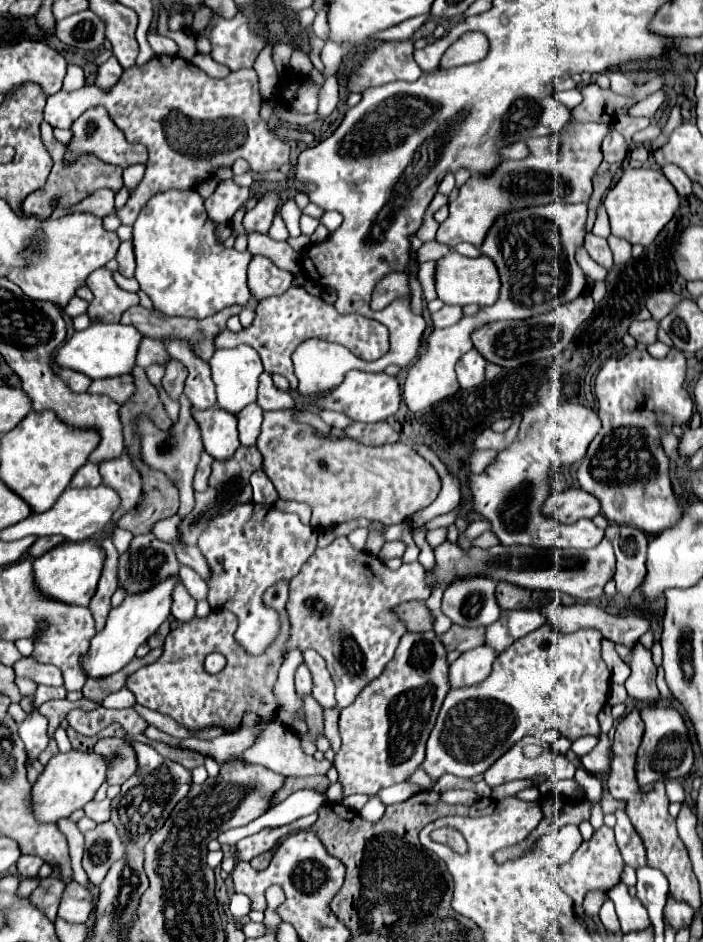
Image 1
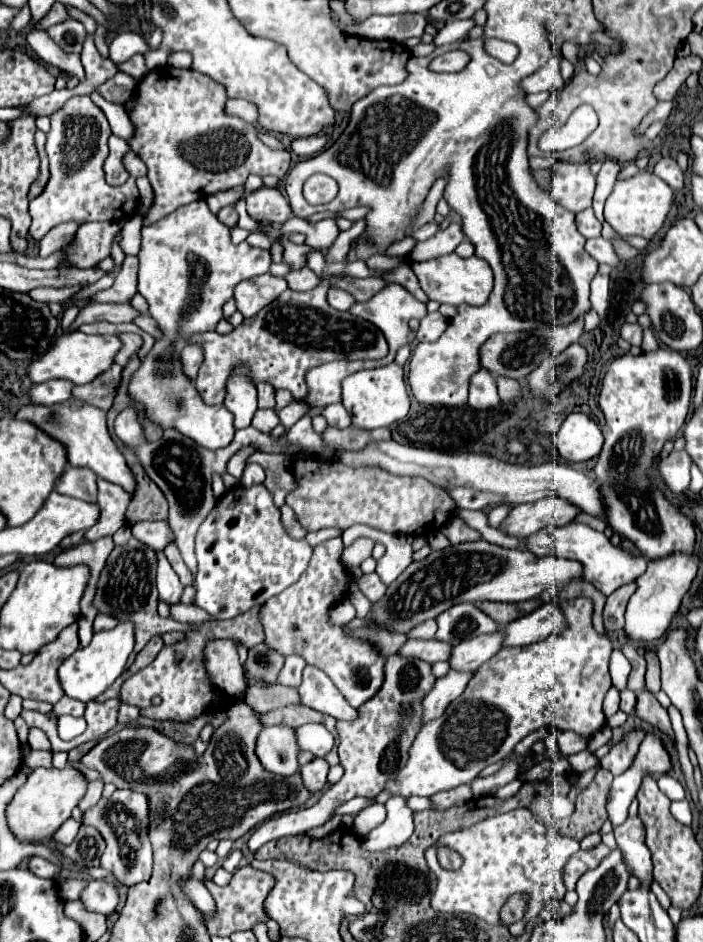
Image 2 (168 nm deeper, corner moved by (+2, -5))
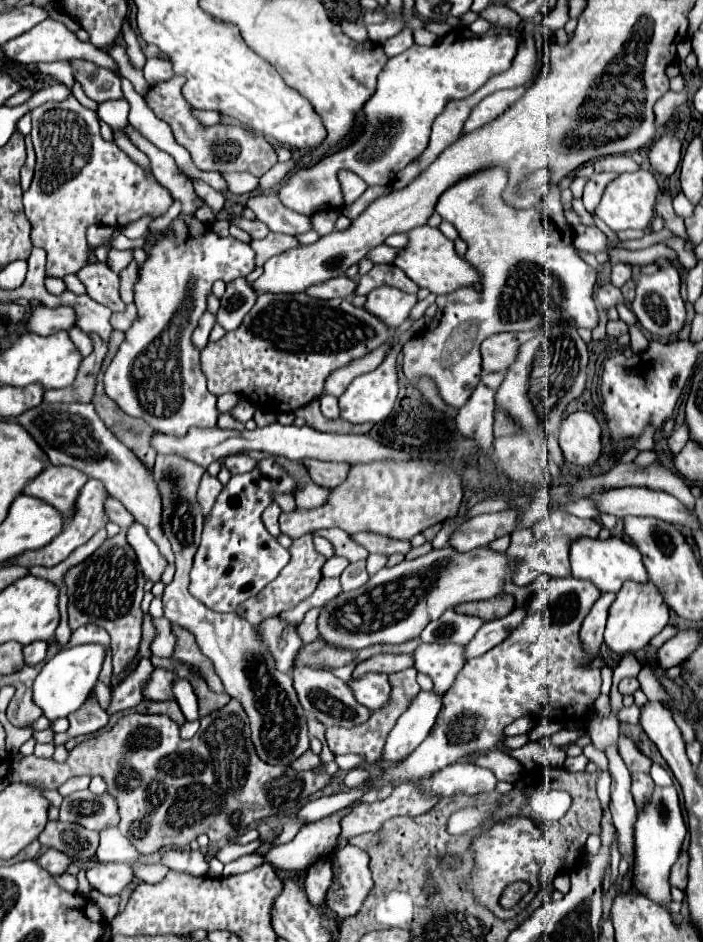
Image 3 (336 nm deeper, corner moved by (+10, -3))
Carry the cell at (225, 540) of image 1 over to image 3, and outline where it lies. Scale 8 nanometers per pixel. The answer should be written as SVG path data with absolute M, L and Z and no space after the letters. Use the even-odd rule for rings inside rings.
M260 460L254 472L246 472L230 478L230 482L222 488L220 496L216 498L208 518L204 520L202 542L198 546L190 572L190 580L192 580L190 594L196 600L200 600L204 606L208 606L214 612L236 612L238 604L258 594L262 588L270 584L270 580L274 580L282 572L282 568L290 562L290 552L282 548L274 536L270 536L260 516L272 504L272 492L296 492L296 490L298 490L298 482L272 460Z

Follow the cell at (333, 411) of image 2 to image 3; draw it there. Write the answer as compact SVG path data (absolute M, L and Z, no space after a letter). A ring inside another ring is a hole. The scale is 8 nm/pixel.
M322 396L320 398L320 410L326 418L340 418L340 410L338 410L338 400L334 396Z

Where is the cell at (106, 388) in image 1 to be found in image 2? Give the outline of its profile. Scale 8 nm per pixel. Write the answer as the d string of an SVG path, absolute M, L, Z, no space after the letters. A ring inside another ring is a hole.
M118 364L110 366L110 370L98 374L98 378L94 378L94 382L88 382L84 386L74 386L72 398L88 402L102 410L110 410L112 400L116 396L116 388L120 384L120 372L122 372L122 366L118 366Z

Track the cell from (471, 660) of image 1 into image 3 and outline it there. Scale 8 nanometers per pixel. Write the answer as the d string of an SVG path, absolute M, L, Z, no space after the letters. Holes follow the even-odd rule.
M434 690L420 692L408 710L398 718L384 748L386 762L398 762L406 758L430 732L436 716L442 708L442 696Z

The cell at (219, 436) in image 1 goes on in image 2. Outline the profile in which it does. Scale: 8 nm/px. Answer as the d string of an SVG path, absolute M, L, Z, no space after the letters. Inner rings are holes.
M196 200L186 206L180 206L166 218L158 220L156 224L142 228L142 250L138 254L140 258L140 270L138 270L138 292L148 302L150 316L158 322L158 328L162 332L162 338L158 338L152 346L152 350L142 358L140 368L132 374L128 384L128 394L134 402L144 406L146 418L158 426L174 428L186 438L194 440L196 444L218 450L232 442L234 438L234 426L232 426L232 414L226 410L226 406L208 406L202 402L194 382L186 378L182 370L182 350L188 346L190 336L206 330L214 330L216 324L222 320L222 304L232 298L234 286L242 280L260 276L268 272L270 268L270 252L262 248L254 248L248 242L232 244L228 228L210 212L206 200Z

